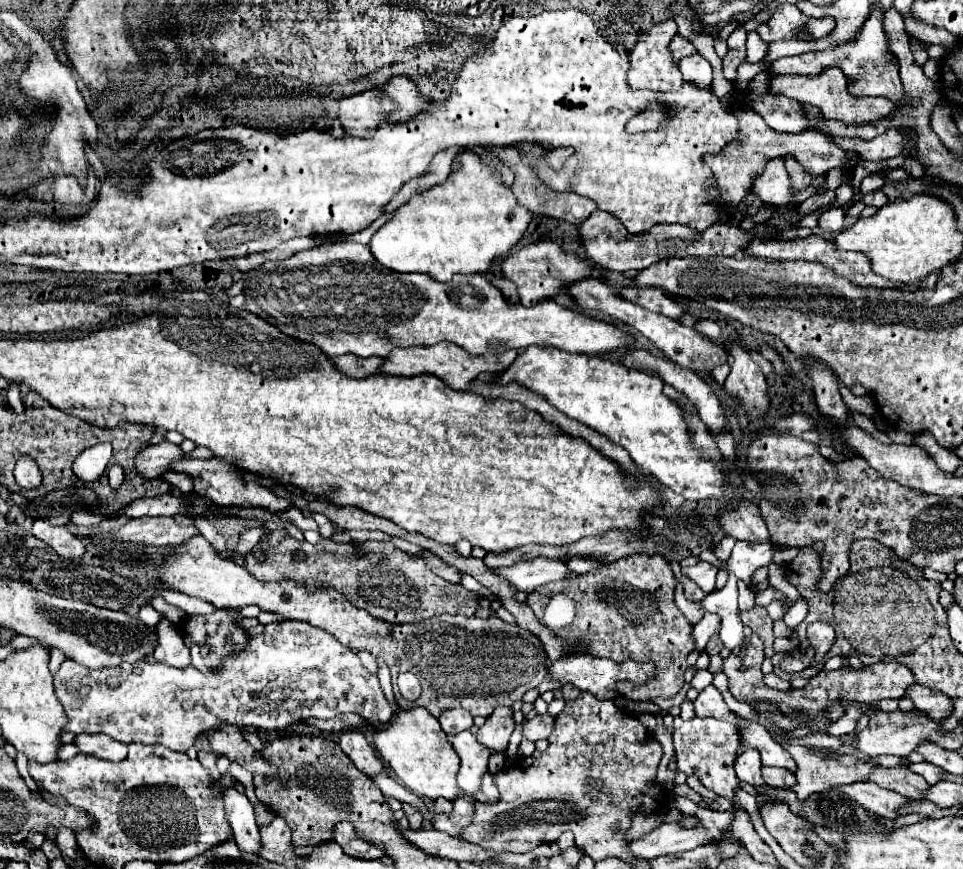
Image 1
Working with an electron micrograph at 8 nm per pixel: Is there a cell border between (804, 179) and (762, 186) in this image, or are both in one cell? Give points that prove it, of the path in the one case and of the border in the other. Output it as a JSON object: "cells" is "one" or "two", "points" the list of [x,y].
{"cells":"two","points":[[785,157],[786,168],[791,176],[792,186],[796,190],[803,190],[804,188],[809,188],[811,183]]}

